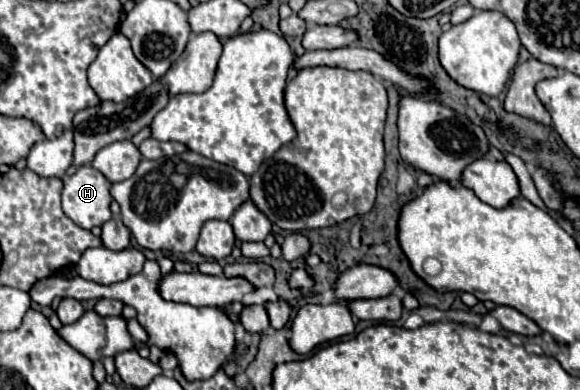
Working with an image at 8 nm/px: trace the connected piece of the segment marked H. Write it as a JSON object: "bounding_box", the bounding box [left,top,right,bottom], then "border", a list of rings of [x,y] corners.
{"bounding_box":[62,165,110,229],"border":[[[92,165],[78,167],[64,179],[62,209],[82,229],[102,227],[110,213],[110,181]]]}

